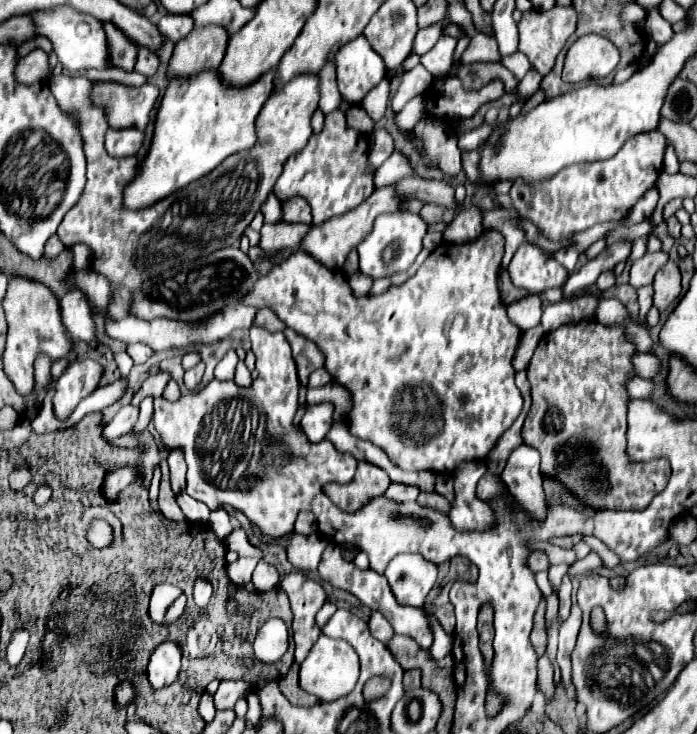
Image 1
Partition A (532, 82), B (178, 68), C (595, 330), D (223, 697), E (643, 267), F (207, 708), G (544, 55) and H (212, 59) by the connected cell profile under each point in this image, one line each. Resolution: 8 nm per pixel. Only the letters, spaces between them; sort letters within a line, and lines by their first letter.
A
B H
C
D
E
F
G

